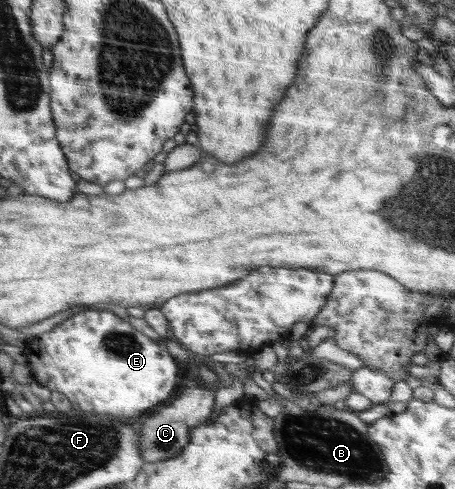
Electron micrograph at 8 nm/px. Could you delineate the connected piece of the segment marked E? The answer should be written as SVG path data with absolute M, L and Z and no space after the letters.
M90 310L75 314L52 330L33 336L23 347L26 363L31 367L39 385L51 392L65 394L71 403L71 413L113 415L127 422L139 422L156 410L171 392L178 389L177 360L161 348L157 341L139 332L129 321L122 320L109 310Z

